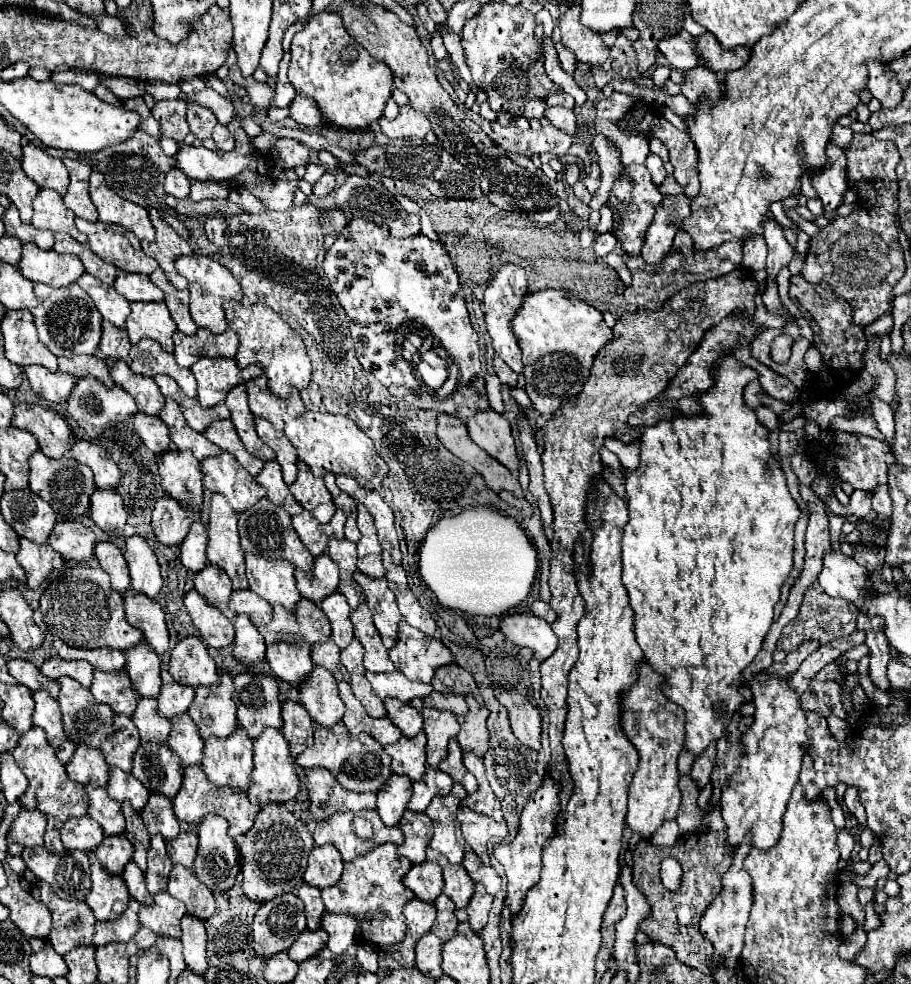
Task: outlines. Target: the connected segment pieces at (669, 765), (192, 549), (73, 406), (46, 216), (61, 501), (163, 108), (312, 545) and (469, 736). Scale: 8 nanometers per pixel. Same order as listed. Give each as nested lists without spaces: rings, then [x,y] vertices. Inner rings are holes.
[[[642,663],[636,685],[622,695],[622,729],[640,753],[638,769],[628,787],[626,825],[642,839],[650,839],[664,821],[672,821],[680,807],[676,759],[684,745],[684,709],[660,693],[660,681],[664,677],[654,673],[648,663]]]
[[[194,521],[186,539],[180,543],[180,559],[182,565],[192,571],[198,573],[200,569],[204,569],[206,565],[206,557],[204,557],[204,549],[208,545],[208,531],[206,525],[202,521]]]
[[[80,377],[66,401],[66,407],[68,407],[68,413],[78,421],[78,425],[92,437],[100,437],[104,433],[104,429],[108,429],[108,425],[112,423],[118,423],[118,421],[124,421],[126,417],[134,415],[138,409],[136,409],[136,403],[134,399],[118,385],[114,387],[106,387],[104,383],[100,383],[98,379],[94,377]]]
[[[40,189],[34,199],[34,217],[32,225],[36,229],[50,229],[50,231],[64,231],[70,233],[78,243],[86,243],[86,237],[74,225],[74,213],[64,205],[62,197],[54,193],[54,189]]]
[[[36,451],[30,457],[30,489],[44,501],[48,501],[52,509],[56,509],[58,519],[76,519],[88,513],[88,501],[96,485],[92,471],[78,463],[76,459],[72,459],[70,455],[62,459],[48,459],[42,451]]]
[[[182,99],[158,101],[152,109],[152,115],[160,123],[162,135],[174,139],[176,143],[182,143],[184,137],[190,133],[186,123],[186,101]]]
[[[336,509],[334,517],[326,525],[318,523],[312,517],[312,513],[308,513],[308,511],[302,511],[300,515],[292,517],[292,527],[296,529],[298,537],[302,539],[302,543],[306,545],[306,549],[314,557],[318,557],[326,551],[326,543],[328,543],[330,537],[336,537],[336,539],[344,537],[344,533],[342,533],[344,523],[346,523],[346,517],[340,509]]]
[[[472,695],[466,697],[470,711],[464,715],[458,715],[460,733],[456,735],[456,741],[464,751],[472,751],[478,757],[484,755],[484,749],[488,749],[488,731],[486,731],[486,719],[488,709],[480,707]]]

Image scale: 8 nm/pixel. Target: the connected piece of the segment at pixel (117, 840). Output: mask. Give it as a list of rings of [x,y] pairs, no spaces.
[[[114,835],[114,837],[104,837],[100,847],[96,849],[96,857],[100,863],[108,869],[108,873],[120,875],[124,865],[130,861],[134,849],[132,843],[124,835]]]

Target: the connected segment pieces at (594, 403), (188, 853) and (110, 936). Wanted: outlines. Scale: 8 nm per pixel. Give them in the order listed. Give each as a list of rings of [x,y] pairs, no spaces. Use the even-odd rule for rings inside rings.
[[[734,269],[732,273],[704,283],[692,283],[680,293],[676,293],[660,311],[628,311],[622,313],[616,325],[612,327],[612,341],[608,341],[590,369],[590,377],[584,383],[582,391],[572,399],[562,403],[562,407],[552,413],[546,433],[544,433],[544,487],[550,495],[554,509],[554,537],[552,537],[552,559],[550,559],[550,607],[558,611],[558,619],[552,623],[554,633],[558,635],[558,649],[540,665],[542,673],[542,699],[548,709],[550,719],[550,747],[552,747],[552,771],[550,777],[562,783],[560,799],[562,809],[564,801],[572,793],[572,779],[568,777],[568,765],[562,749],[562,729],[566,713],[566,685],[568,669],[576,663],[578,641],[576,625],[584,615],[584,599],[576,587],[574,577],[574,559],[572,549],[578,537],[584,537],[586,547],[592,541],[592,533],[584,521],[586,497],[590,493],[590,481],[602,475],[600,447],[606,437],[616,437],[624,443],[638,442],[640,434],[626,423],[630,414],[644,407],[648,401],[656,399],[668,385],[668,381],[678,373],[680,365],[692,355],[696,345],[702,341],[704,333],[728,317],[734,309],[744,309],[754,313],[754,295],[758,283],[744,269]]]
[[[182,831],[178,837],[172,841],[166,841],[168,855],[172,863],[182,863],[182,865],[194,865],[196,849],[198,849],[198,837],[192,831]]]
[[[130,899],[126,911],[110,923],[96,923],[96,933],[94,933],[94,947],[112,943],[112,941],[130,941],[136,931],[140,929],[140,921],[138,921],[138,911],[140,911],[140,903],[136,899]]]

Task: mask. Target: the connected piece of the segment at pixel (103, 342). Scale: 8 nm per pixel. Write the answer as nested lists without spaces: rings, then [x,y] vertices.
[[[102,321],[102,339],[100,339],[100,351],[104,357],[114,357],[114,359],[124,359],[128,363],[128,351],[130,351],[130,341],[126,335],[124,327],[114,327],[108,325],[108,321]]]

